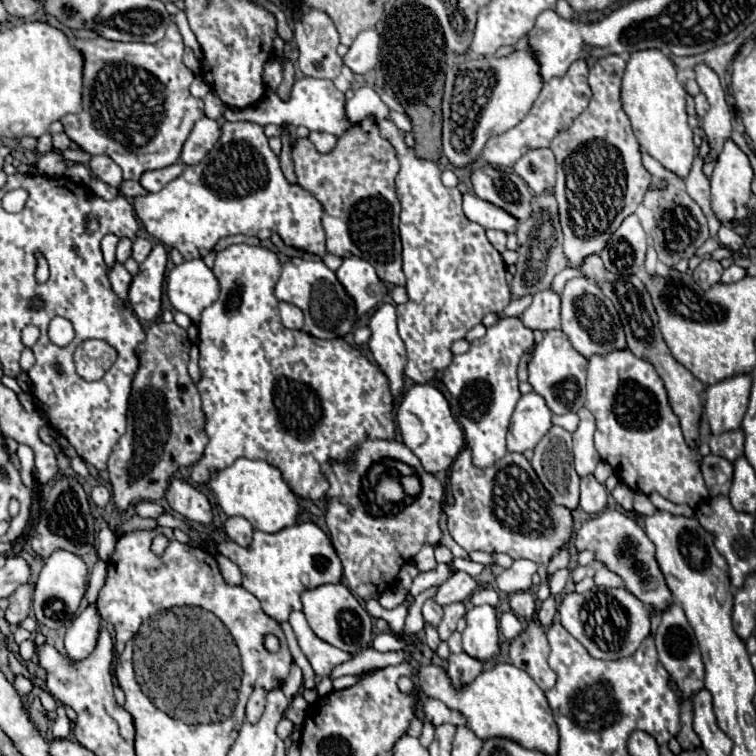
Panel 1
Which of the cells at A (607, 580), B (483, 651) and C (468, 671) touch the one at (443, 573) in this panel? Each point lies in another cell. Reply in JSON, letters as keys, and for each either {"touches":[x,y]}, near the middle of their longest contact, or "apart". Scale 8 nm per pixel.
{"A":"apart","B":"apart","C":"apart"}

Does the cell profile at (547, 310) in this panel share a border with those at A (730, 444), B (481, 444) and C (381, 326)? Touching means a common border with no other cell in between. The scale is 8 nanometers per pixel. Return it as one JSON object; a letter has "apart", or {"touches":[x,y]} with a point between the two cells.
{"A":"apart","B":{"touches":[525,325]},"C":"apart"}

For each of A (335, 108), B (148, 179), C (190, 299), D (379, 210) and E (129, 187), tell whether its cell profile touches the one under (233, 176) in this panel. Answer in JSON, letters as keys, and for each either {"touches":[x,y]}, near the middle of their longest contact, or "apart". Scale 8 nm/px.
{"A":{"touches":[244,120]},"B":{"touches":[178,176]},"C":{"touches":[193,259]},"D":{"touches":[321,219]},"E":{"touches":[141,195]}}

